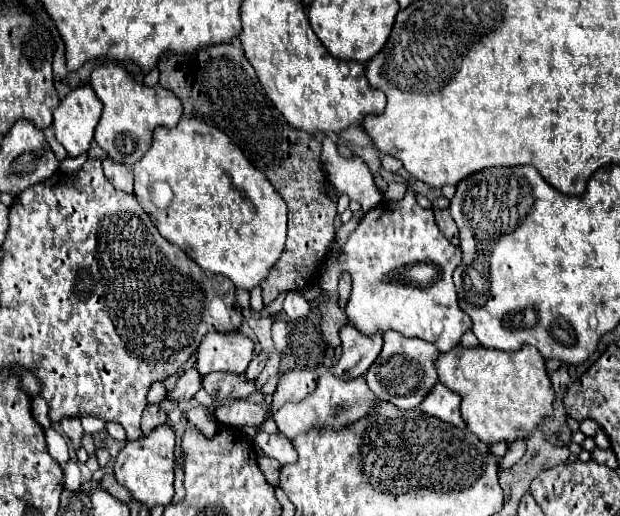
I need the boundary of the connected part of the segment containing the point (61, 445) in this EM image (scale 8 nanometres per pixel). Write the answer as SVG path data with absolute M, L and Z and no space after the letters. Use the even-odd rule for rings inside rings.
M47 428L45 430L45 440L47 440L47 448L49 448L49 454L61 464L65 466L69 462L69 450L67 450L67 440L55 432L53 428Z

